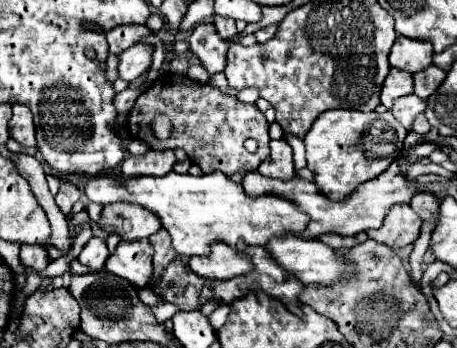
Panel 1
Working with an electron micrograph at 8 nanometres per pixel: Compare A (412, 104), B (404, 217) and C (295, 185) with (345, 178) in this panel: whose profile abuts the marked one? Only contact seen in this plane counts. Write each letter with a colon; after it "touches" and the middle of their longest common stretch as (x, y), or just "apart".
A: touches (398, 121)
B: apart
C: touches (356, 187)

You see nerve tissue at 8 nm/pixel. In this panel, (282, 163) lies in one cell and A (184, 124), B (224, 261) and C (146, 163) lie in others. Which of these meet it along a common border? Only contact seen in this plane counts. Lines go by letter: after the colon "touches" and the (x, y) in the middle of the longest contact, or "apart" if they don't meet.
A: touches (266, 157)
B: apart
C: apart

